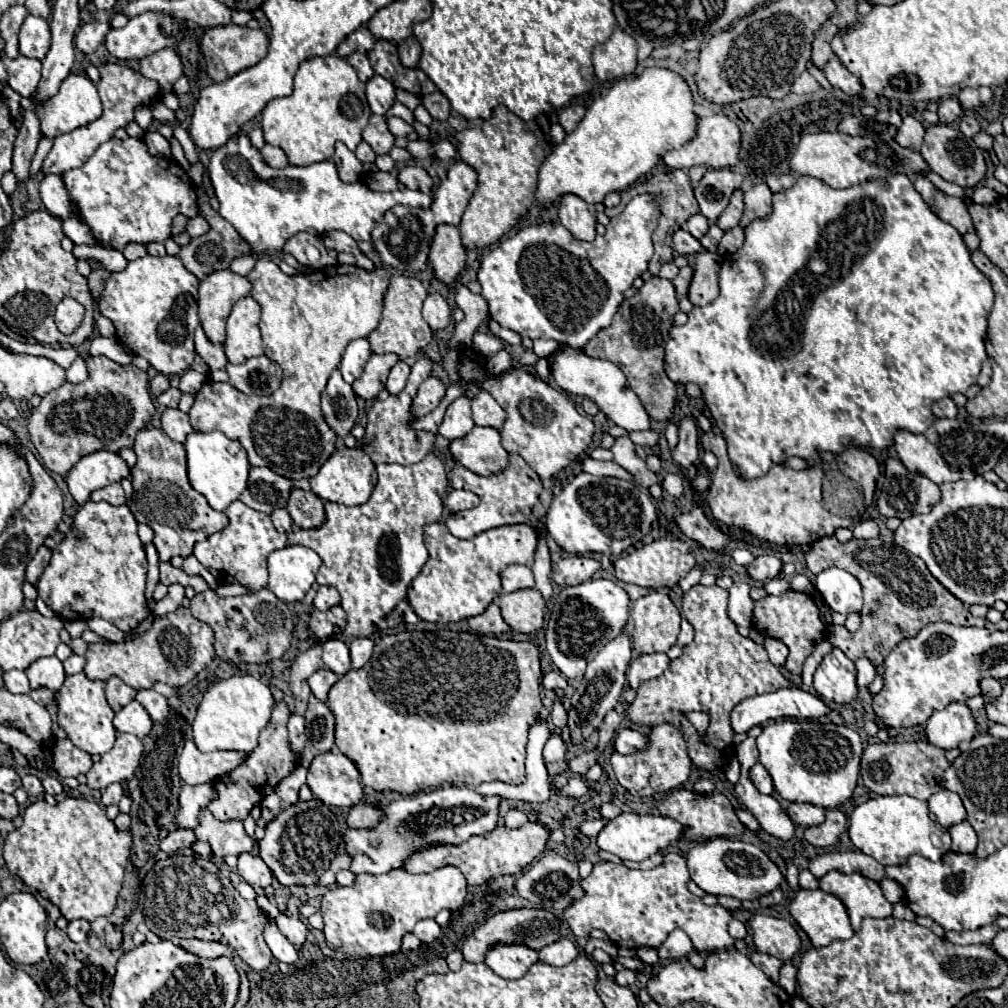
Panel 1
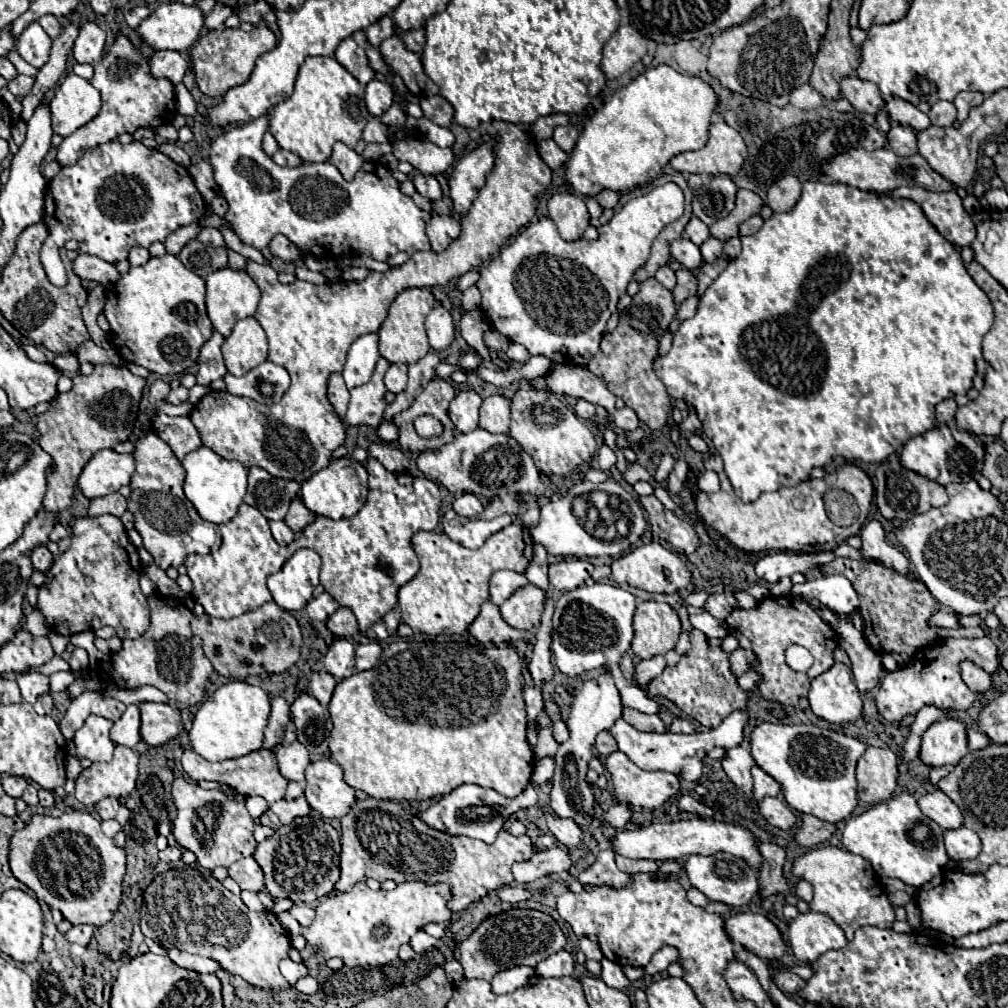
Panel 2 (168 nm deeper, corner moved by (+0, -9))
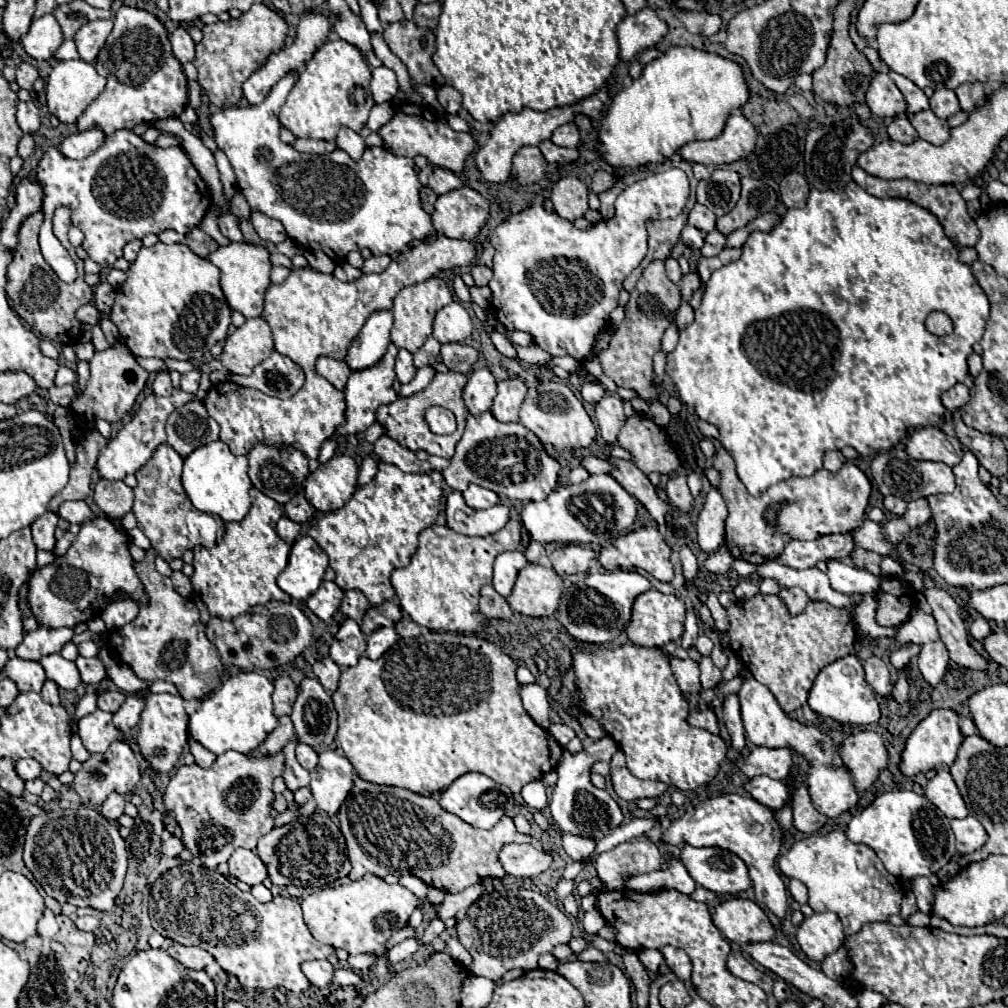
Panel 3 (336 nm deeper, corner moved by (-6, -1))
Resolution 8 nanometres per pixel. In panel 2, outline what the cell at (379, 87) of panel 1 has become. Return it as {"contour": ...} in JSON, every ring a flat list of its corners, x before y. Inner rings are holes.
{"contour":[[371,80,367,84,367,92,365,92,365,104,369,114,373,116,381,116,383,112,387,112,393,104,393,90,387,82,381,80]]}

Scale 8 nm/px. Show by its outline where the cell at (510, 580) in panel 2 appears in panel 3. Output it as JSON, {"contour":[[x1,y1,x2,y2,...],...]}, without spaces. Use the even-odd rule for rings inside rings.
{"contour":[[503,552,495,558,493,564,493,588,507,598,513,590,513,584,517,580,517,574,521,568,525,568,529,562,521,552]]}

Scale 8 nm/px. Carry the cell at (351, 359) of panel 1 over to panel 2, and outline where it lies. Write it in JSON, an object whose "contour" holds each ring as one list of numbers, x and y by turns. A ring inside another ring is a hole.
{"contour":[[373,332,373,334,359,336,351,344,349,354,347,354,347,362,345,362,345,368,341,374,345,378,347,388,355,388,355,386,361,386,371,380,375,364,381,358,377,342,379,342,379,336]]}

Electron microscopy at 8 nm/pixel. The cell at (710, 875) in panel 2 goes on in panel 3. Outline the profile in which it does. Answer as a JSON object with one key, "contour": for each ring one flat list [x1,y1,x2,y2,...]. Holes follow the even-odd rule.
{"contour":[[683,846,681,862,695,882,715,894,739,894,751,888,745,862,723,848]]}

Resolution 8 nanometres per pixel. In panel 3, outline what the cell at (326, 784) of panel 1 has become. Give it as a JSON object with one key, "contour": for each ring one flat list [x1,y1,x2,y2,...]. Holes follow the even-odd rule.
{"contour":[[327,748,319,754,319,764,311,772,311,790,317,806,327,814,335,814,345,796,353,788,355,770,339,752]]}

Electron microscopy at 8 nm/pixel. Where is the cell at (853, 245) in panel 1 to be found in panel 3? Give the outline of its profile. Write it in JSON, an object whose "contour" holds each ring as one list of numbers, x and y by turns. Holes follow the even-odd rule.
{"contour":[[853,180,833,192,833,190,811,190,807,204,801,210,787,210,781,222,771,232,753,232,743,246,739,260,715,270,707,282,701,306,695,310,695,322,681,330,679,342,671,354,667,354,667,376,675,384,681,402,695,408,701,420,707,420,719,430,719,442,733,456,735,470,751,496,763,494,769,486,787,480,791,476,813,476,823,466,823,454,827,450,841,450,843,446,853,446,863,456,875,456,879,452,891,450,901,438,905,438,915,428,937,426,945,408,941,404,941,394,953,384,963,382,969,374,967,358,973,354,973,344,981,342,985,324,989,318,989,300,985,290,977,284,973,270,959,260,959,248,949,240,939,224,939,220,919,204,901,198,875,198,867,194],[931,312,945,312,953,320,953,332,937,338,927,332,925,318]]}

